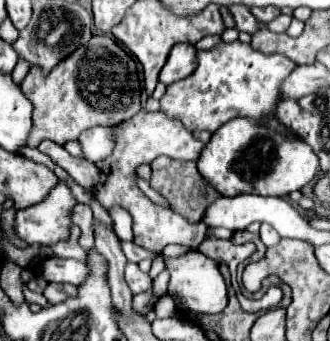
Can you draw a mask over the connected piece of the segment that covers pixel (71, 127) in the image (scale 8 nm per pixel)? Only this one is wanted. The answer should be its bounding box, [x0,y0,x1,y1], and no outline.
[20,34,140,148]

